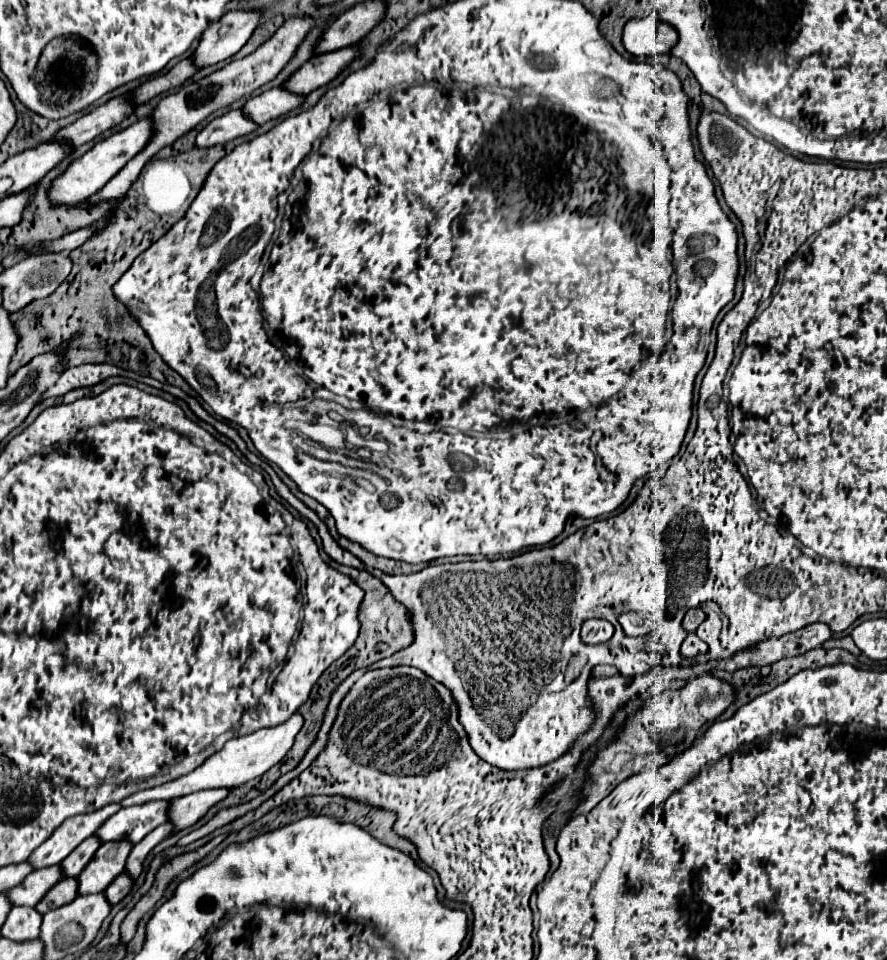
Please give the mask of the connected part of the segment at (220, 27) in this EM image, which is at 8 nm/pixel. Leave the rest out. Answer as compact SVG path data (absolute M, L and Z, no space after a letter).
M257 8L225 12L225 16L217 24L211 24L203 32L199 48L193 54L197 68L217 64L237 54L253 34L259 20L261 20L261 12Z

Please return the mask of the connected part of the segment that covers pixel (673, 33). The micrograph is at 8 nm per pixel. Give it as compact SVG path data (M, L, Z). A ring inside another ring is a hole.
M655 16L631 18L623 30L623 44L633 56L667 54L677 42L677 30Z

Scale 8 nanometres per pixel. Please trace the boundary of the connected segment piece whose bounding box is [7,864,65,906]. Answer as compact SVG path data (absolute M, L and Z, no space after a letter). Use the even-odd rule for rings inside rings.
M59 864L41 868L29 874L17 888L11 888L7 896L15 906L37 906L37 902L41 902L41 898L63 878Z

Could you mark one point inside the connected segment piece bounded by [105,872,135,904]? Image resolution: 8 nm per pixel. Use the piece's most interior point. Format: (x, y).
(121, 886)

